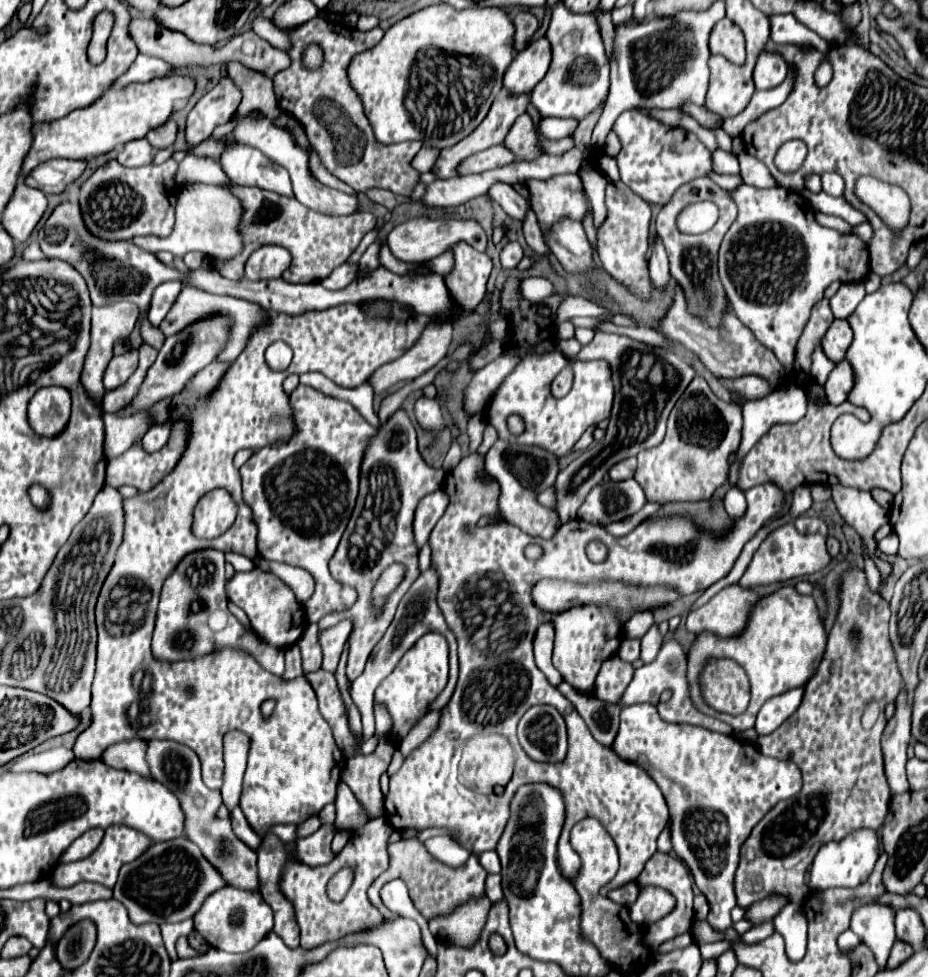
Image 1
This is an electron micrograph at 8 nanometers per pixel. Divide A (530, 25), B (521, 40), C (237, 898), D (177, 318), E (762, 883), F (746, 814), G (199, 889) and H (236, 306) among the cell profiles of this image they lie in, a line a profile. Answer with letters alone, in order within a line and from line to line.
A B
C
D H
E
F
G

